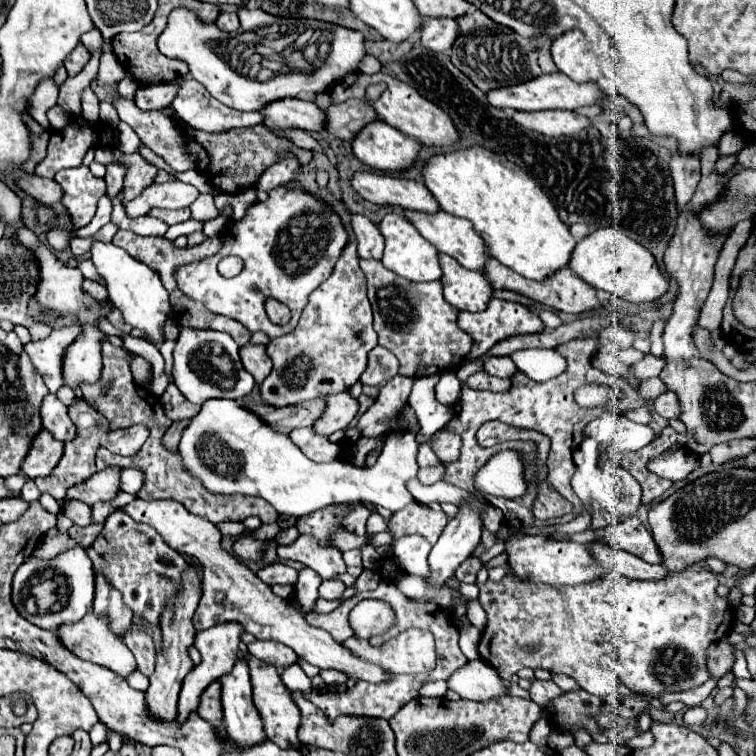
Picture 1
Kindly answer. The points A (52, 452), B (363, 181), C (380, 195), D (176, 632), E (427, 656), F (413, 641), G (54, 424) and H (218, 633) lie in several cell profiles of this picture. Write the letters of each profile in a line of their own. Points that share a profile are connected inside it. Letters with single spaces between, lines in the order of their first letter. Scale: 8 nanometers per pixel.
A
B C
D
E F
G
H

